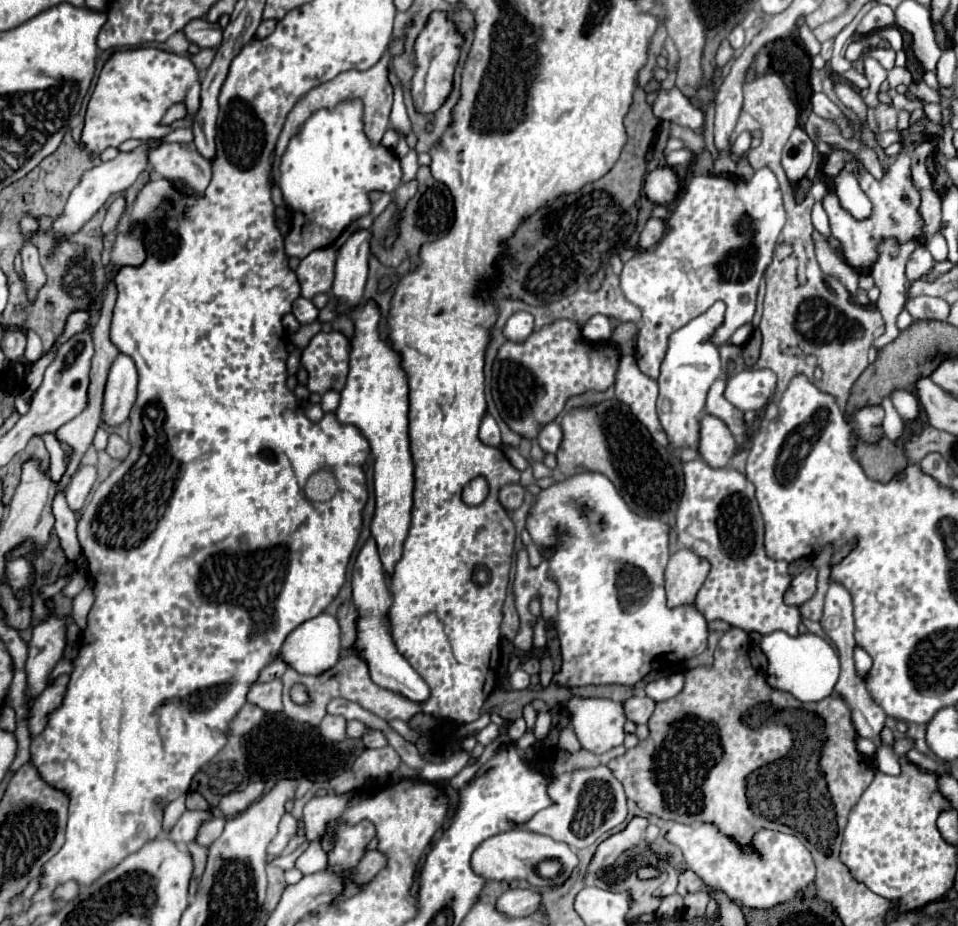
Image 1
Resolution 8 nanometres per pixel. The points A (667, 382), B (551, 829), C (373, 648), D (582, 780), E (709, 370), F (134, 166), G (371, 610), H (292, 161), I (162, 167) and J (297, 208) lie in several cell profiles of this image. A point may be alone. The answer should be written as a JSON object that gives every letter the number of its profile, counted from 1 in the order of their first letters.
{"A":1,"B":2,"C":3,"D":2,"E":1,"F":4,"G":3,"H":5,"I":6,"J":5}

